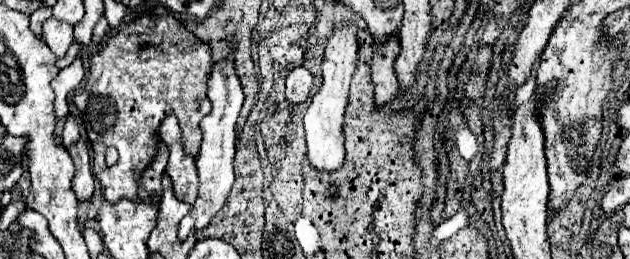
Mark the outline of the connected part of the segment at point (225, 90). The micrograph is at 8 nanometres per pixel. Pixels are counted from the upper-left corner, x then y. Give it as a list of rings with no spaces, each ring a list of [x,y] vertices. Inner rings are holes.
[[[230,52],[224,60],[220,60],[212,66],[210,80],[208,80],[208,98],[212,102],[212,110],[208,116],[204,116],[200,120],[202,146],[196,156],[200,190],[198,190],[198,198],[196,198],[192,210],[188,212],[190,216],[184,216],[180,222],[180,230],[178,230],[180,240],[184,240],[192,230],[206,228],[206,222],[210,222],[214,212],[218,212],[218,208],[222,208],[222,204],[226,202],[226,196],[230,194],[230,188],[234,184],[232,162],[234,162],[234,150],[236,150],[236,118],[238,118],[242,102],[244,102],[242,86],[240,86],[236,68],[234,68],[234,52]]]

